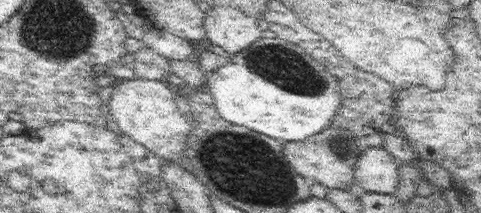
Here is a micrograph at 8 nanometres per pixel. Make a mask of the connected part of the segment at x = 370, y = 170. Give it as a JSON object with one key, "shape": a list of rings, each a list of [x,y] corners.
{"shape":[[[384,147],[366,149],[359,161],[354,181],[366,193],[394,195],[399,187],[400,169],[391,152]]]}

